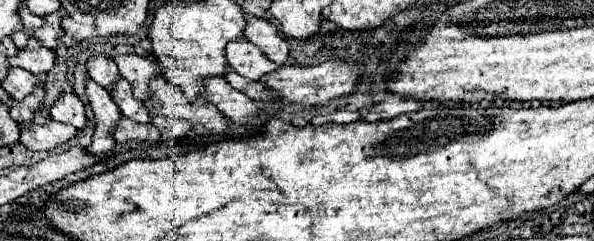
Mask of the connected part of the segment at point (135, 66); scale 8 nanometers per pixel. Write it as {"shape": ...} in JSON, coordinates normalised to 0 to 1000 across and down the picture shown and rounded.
{"shape":[[[199,228],[192,237],[202,311],[209,328],[215,328],[215,344],[222,353],[222,386],[229,411],[242,419],[246,402],[253,402],[253,320],[269,295],[266,261],[246,245],[246,237],[232,237],[232,228]]]}

